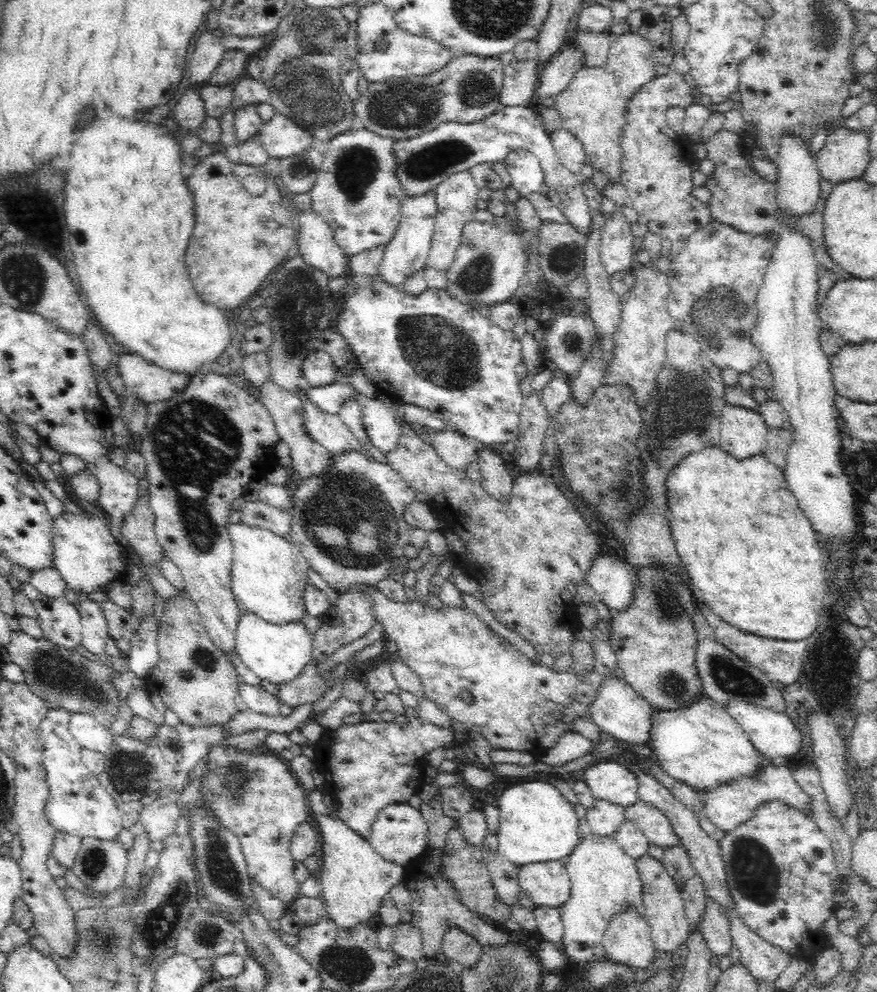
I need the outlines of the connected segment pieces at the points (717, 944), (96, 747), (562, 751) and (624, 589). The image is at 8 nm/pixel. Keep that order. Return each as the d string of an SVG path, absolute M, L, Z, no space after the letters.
M707 899L707 905L699 923L706 945L713 956L729 956L734 949L726 913L722 907Z
M76 711L68 714L68 730L81 749L86 748L106 754L113 744L108 729L85 712Z
M572 731L563 734L558 740L558 744L554 748L550 748L538 760L546 764L561 766L568 764L570 760L576 760L576 758L590 754L593 746L592 740L586 738L584 734Z
M599 555L589 573L587 582L612 616L624 614L634 604L636 579L626 562L610 555Z

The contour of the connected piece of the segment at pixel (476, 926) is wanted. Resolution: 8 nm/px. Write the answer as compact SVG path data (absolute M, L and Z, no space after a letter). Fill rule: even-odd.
M438 795L434 799L433 805L423 805L419 811L426 819L429 833L429 848L425 854L418 857L412 865L409 866L407 876L409 881L407 882L407 888L411 894L412 903L411 908L413 917L411 924L420 930L421 938L423 941L423 954L425 959L429 962L433 962L441 958L442 942L444 942L444 935L450 929L458 929L462 933L468 934L481 949L496 950L496 948L504 948L506 945L518 945L519 948L524 948L531 956L537 958L536 945L538 944L538 938L531 932L519 932L516 936L509 933L498 931L492 925L485 923L476 916L473 912L470 912L466 906L460 904L456 891L452 889L452 885L442 881L440 875L438 875L438 866L440 866L440 856L443 853L444 838L446 838L446 832L454 826L458 827L459 824L456 820L445 817L442 813L440 806L440 799Z

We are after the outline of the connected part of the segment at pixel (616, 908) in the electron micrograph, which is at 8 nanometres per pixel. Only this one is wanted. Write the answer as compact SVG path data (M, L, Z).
M590 834L585 839L579 841L563 863L569 874L571 892L569 899L558 908L563 924L560 950L567 957L568 961L574 963L594 964L594 962L601 962L605 959L603 940L610 921L613 921L613 918L618 917L619 914L628 911L636 911L642 918L645 916L643 882L639 877L637 861L628 856L615 839Z

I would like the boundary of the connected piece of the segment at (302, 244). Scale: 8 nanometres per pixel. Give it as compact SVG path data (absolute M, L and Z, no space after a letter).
M299 212L296 221L300 224L296 244L302 261L327 277L345 276L350 257L336 242L327 222L315 212Z

